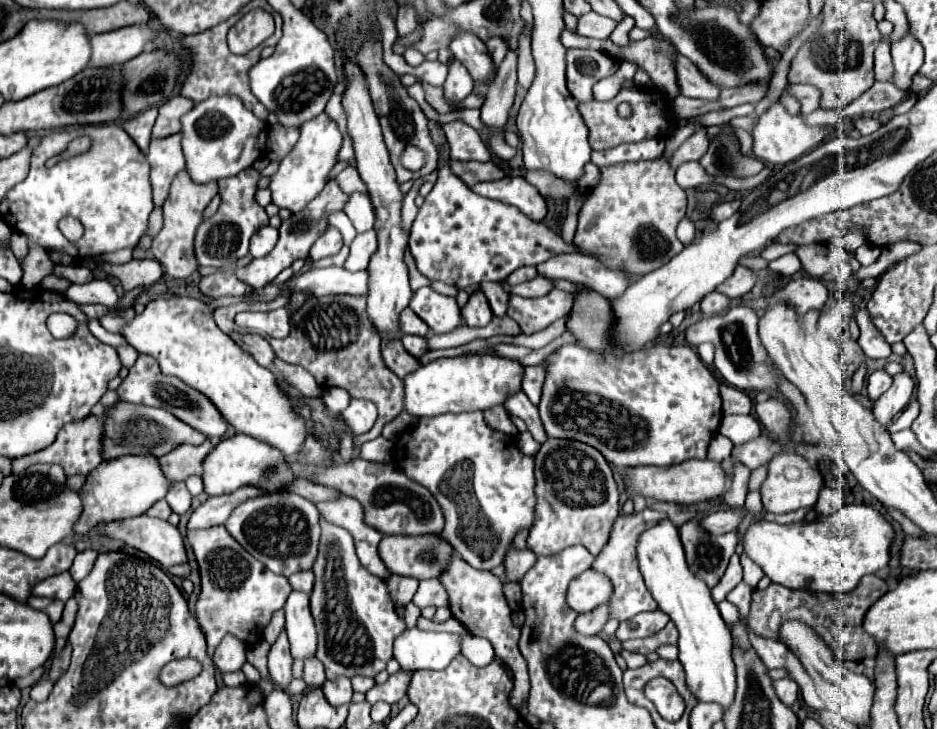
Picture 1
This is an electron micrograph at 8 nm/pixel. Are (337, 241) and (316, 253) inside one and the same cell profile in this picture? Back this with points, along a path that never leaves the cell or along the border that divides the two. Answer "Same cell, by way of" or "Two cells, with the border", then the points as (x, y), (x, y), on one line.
Same cell, by way of (329, 248)

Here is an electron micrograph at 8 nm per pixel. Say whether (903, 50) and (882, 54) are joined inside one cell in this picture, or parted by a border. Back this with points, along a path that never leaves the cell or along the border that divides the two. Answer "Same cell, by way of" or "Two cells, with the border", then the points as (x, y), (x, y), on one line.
Two cells, with the border (891, 45), (891, 56), (894, 68), (892, 82)

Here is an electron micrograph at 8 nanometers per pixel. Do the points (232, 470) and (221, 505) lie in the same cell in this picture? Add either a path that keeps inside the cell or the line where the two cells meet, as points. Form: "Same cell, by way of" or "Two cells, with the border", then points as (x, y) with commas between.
Two cells, with the border (205, 497), (229, 495), (232, 494), (235, 490), (240, 489), (241, 486), (246, 485), (251, 485), (255, 488), (262, 489), (263, 492)

